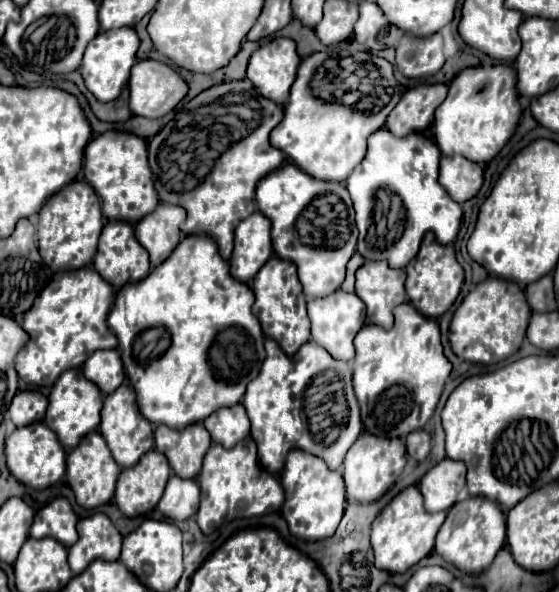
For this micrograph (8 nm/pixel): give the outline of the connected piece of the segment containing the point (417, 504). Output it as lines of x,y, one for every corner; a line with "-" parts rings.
416,485
406,487
400,491
384,509
382,513
374,519
374,529
372,529
372,549
376,555
376,565
378,569
386,569
390,573
404,573
412,565
416,565
422,557
426,557
432,547
438,529
442,527
446,513
428,513
422,505
422,493
418,491

